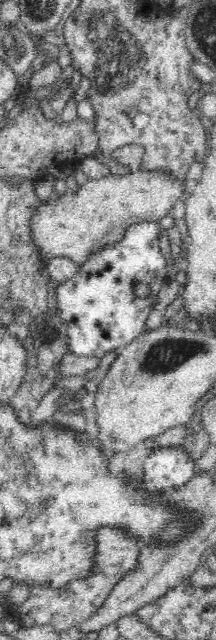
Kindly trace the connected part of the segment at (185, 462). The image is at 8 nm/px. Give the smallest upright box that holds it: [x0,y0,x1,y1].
[144,445,195,496]

